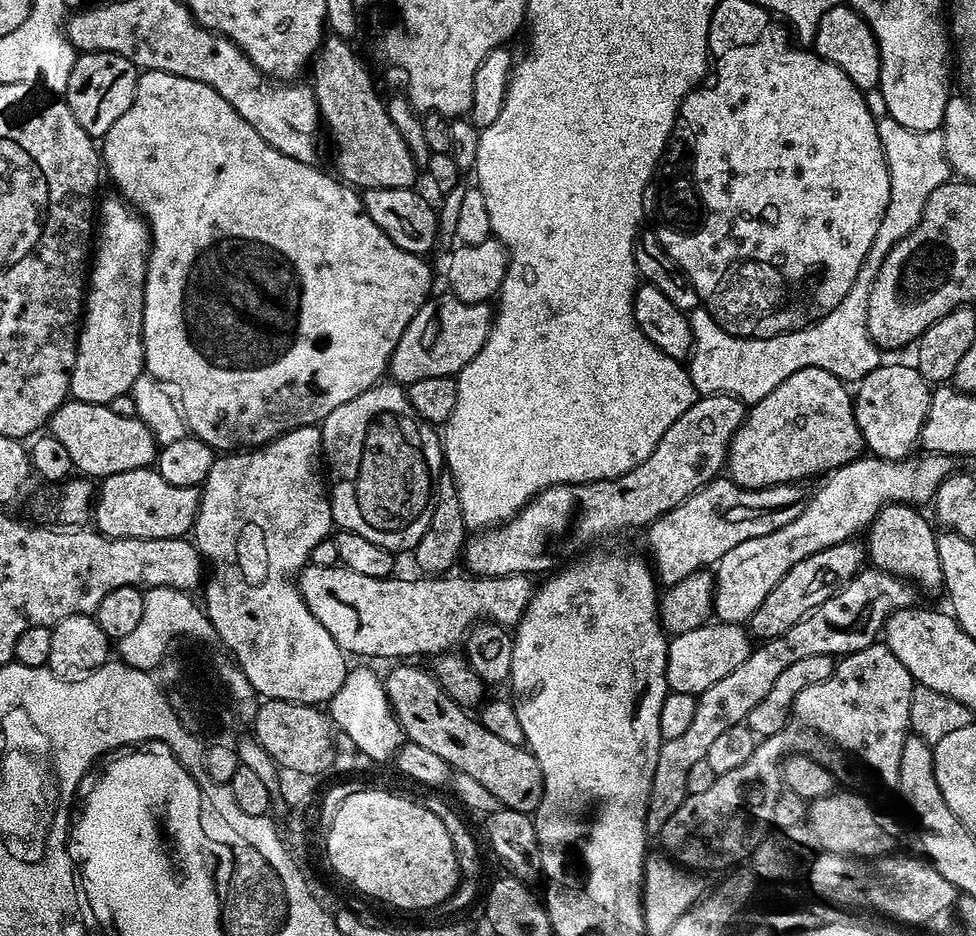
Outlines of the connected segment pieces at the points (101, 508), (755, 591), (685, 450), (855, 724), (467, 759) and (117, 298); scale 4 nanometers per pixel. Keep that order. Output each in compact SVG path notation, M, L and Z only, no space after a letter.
M149 466L138 470L122 470L122 474L110 474L99 481L94 492L94 528L103 536L110 538L184 538L193 531L196 515L200 509L200 488L187 488L186 486L174 486L162 478L162 474L155 467Z
M919 454L913 460L883 460L880 456L861 455L855 460L848 461L840 468L833 468L823 477L824 485L817 492L811 493L810 499L804 505L802 514L794 518L794 522L786 522L778 530L770 534L762 534L762 538L750 538L734 546L730 554L722 554L719 564L715 565L716 577L716 602L714 616L717 621L725 624L744 624L758 610L758 605L778 586L778 578L790 570L802 558L810 558L810 554L818 554L818 550L826 550L830 546L851 540L857 534L863 533L887 504L910 504L924 506L936 495L938 486L954 471L954 460L950 456L937 456L935 454Z
M721 392L700 396L690 410L686 410L686 414L662 434L658 446L654 446L654 454L650 454L646 462L613 480L555 484L543 488L504 523L469 535L462 553L462 564L474 576L548 574L561 562L583 553L587 544L611 532L622 532L626 528L643 529L653 524L659 516L674 510L674 506L686 502L690 494L721 475L728 458L728 447L732 445L736 431L744 425L745 415L746 405L738 398Z
M883 642L839 657L826 682L806 686L794 698L792 713L782 731L763 737L742 766L719 773L714 786L703 794L688 795L682 806L670 814L658 834L658 840L664 843L663 851L688 870L728 868L735 860L747 861L766 836L760 829L760 819L766 816L760 796L775 798L785 790L780 765L784 757L793 754L827 764L833 776L849 780L849 785L860 790L899 789L902 746L910 734L913 687L910 670Z
M400 662L389 676L383 677L384 689L388 695L388 701L392 707L392 712L400 724L405 737L411 743L423 746L425 750L430 750L433 754L438 754L448 763L449 769L470 774L481 786L486 786L494 798L498 798L501 808L509 808L515 812L535 813L542 802L544 793L544 775L542 766L538 766L538 758L524 746L510 746L510 742L505 742L503 738L497 738L495 734L490 734L486 726L482 726L475 715L472 716L465 705L460 704L450 694L444 692L444 687L436 681L435 675L424 668L415 668L415 663Z
M119 195L98 204L98 223L94 228L94 251L90 256L90 271L86 281L84 314L80 325L80 339L76 342L74 370L70 378L71 399L108 404L118 394L131 392L136 379L145 371L144 336L144 283L148 269L150 229L143 219Z

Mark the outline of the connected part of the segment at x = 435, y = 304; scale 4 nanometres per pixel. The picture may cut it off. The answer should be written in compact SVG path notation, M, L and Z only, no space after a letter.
M443 295L428 299L418 314L410 318L410 326L402 330L402 338L398 338L398 346L394 346L386 371L395 383L407 386L422 382L422 378L455 377L476 357L478 350L482 350L492 329L493 305L462 302L457 296Z

